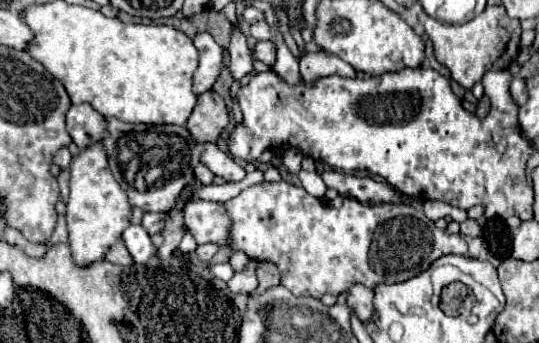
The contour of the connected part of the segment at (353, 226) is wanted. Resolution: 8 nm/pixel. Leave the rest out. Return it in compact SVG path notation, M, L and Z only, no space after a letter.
M288 181L252 185L244 189L238 197L226 201L224 205L232 221L232 249L242 249L250 259L256 261L276 263L280 271L280 283L288 287L294 295L310 295L320 299L326 291L332 295L348 291L352 283L360 283L372 289L376 283L406 281L428 269L428 265L442 255L468 253L468 245L460 233L452 235L448 231L438 229L434 221L424 215L422 209L416 209L412 205L366 205L352 197L346 197L342 207L334 209L326 201L308 195L302 187L296 187Z

